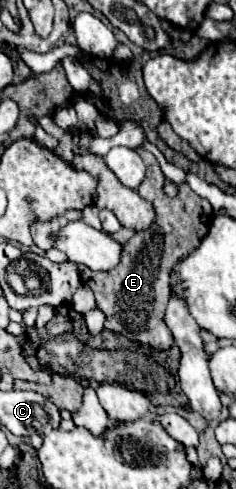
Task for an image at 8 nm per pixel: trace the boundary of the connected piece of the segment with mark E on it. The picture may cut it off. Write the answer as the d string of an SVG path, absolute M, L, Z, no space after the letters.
M136 149L146 167L146 179L138 187L138 193L150 201L156 209L156 221L148 231L136 233L122 251L120 265L114 271L108 273L94 273L84 265L78 265L81 280L92 289L96 305L106 315L104 327L122 333L128 339L148 343L156 349L168 349L172 347L172 333L164 323L164 309L170 297L170 273L174 263L188 253L190 249L196 249L198 243L208 233L210 221L212 221L212 207L206 199L196 195L188 185L180 185L178 197L170 199L162 193L162 181L164 175L160 171L160 165L152 153L146 149Z

